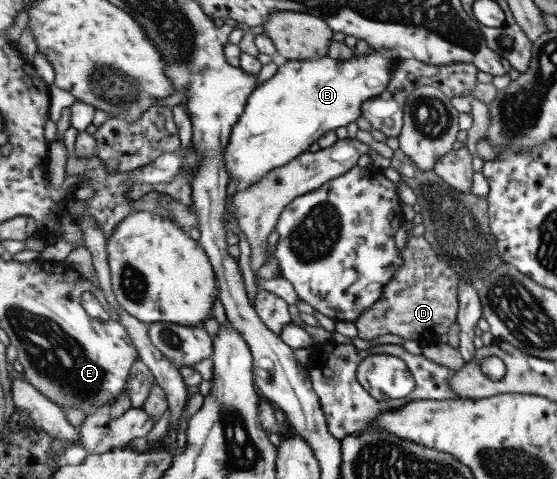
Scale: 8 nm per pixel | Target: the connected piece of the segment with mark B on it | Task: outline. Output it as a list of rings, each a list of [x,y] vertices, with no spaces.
[[[372,47],[367,55],[354,55],[345,61],[328,55],[315,59],[281,60],[277,72],[254,89],[243,116],[232,131],[231,142],[224,151],[230,182],[235,182],[238,189],[254,186],[256,182],[262,182],[272,170],[282,169],[299,158],[300,154],[308,152],[308,148],[319,143],[329,130],[342,126],[352,129],[356,120],[363,116],[363,105],[387,89],[395,71],[395,62],[402,56],[398,50],[378,50]]]

